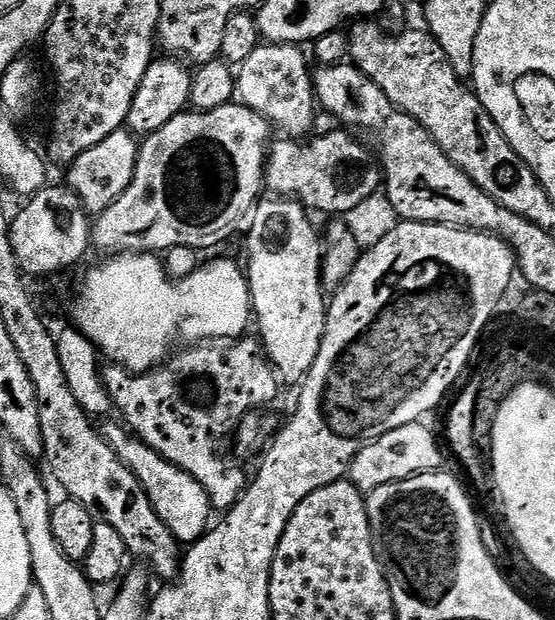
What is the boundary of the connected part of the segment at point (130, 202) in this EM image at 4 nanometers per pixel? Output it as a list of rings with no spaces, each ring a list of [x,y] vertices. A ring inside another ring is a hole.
[[[237,102],[206,111],[179,112],[163,128],[149,133],[141,141],[130,185],[103,212],[97,213],[93,221],[93,247],[103,248],[106,254],[162,254],[171,248],[203,250],[216,243],[221,232],[228,231],[242,215],[245,217],[255,207],[260,196],[258,191],[263,191],[268,145],[272,140],[270,132],[270,121]]]

